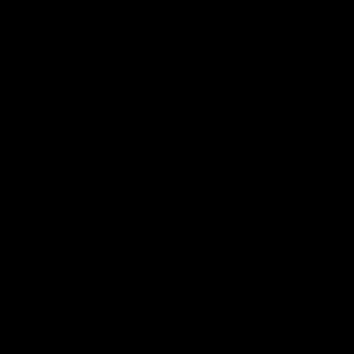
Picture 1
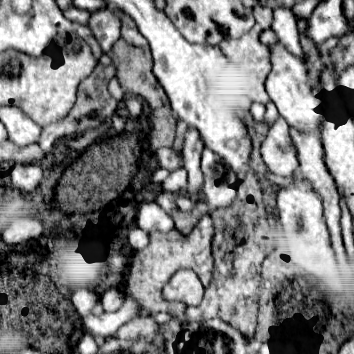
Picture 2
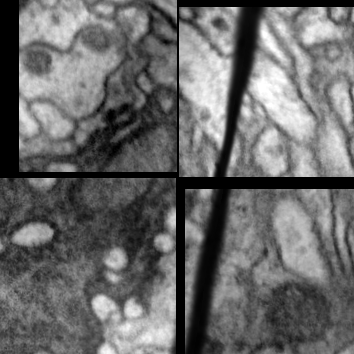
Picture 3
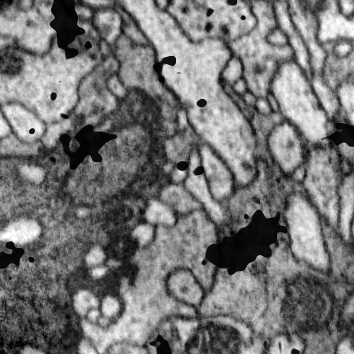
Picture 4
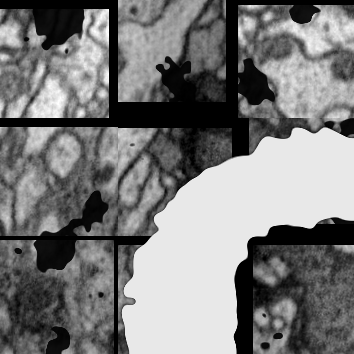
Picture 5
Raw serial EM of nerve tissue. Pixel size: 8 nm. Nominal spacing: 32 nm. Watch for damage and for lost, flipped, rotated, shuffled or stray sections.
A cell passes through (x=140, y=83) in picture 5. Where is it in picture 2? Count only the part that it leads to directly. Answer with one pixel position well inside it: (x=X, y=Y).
(x=189, y=74)

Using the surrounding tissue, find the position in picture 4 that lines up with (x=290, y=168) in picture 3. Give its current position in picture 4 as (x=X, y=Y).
(x=301, y=164)

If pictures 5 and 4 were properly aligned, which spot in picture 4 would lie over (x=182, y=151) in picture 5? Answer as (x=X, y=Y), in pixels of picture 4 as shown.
(x=167, y=141)

